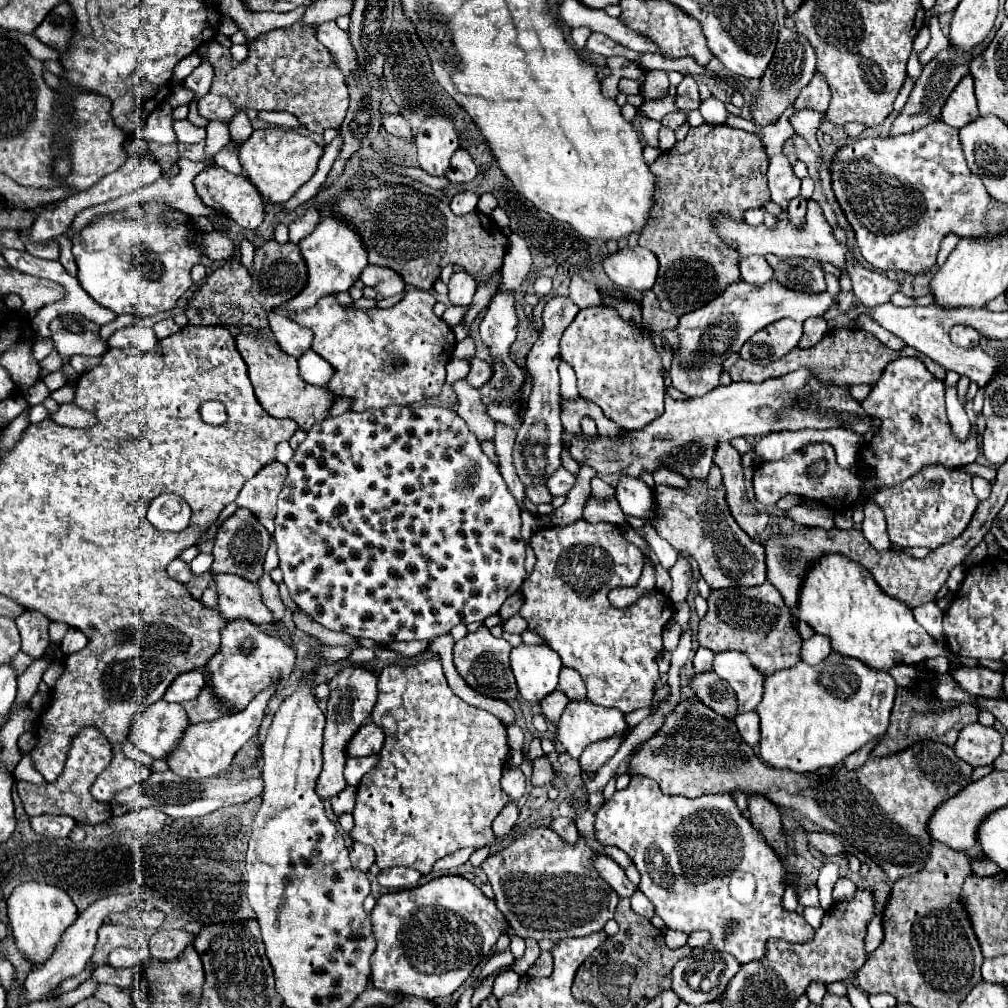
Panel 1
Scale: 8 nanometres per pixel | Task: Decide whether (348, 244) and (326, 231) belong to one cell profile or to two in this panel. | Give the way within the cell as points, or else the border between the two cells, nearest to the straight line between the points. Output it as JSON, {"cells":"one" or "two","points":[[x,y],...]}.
{"cells":"one","points":[[339,243]]}

